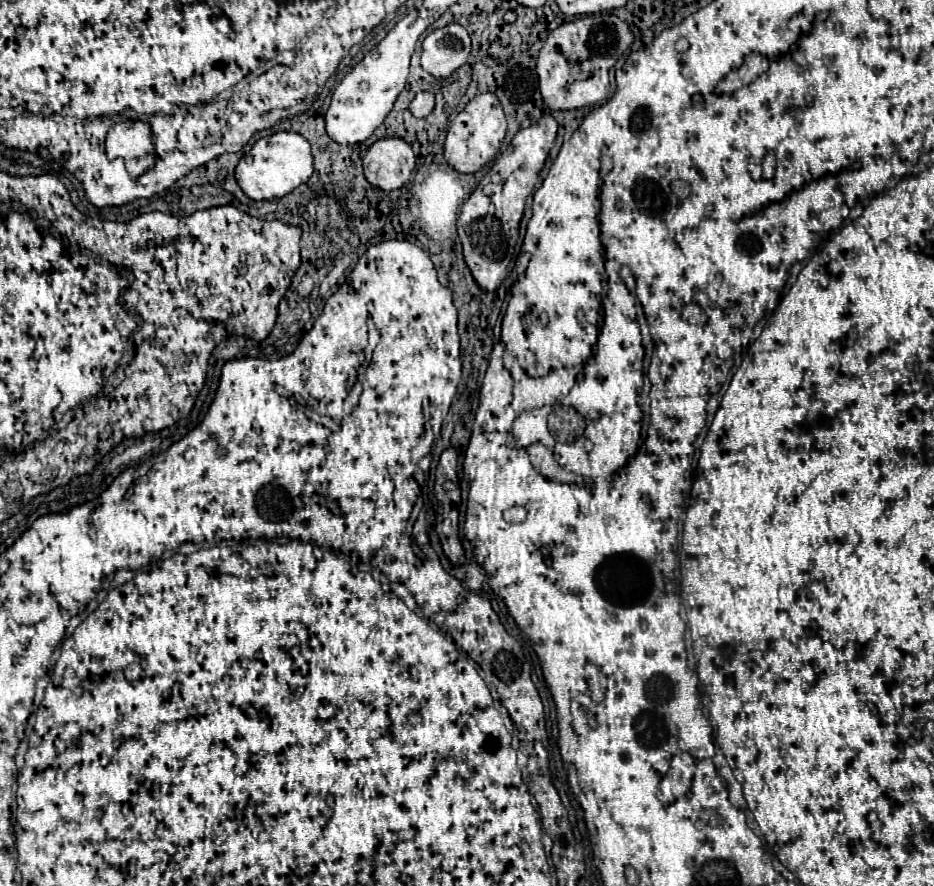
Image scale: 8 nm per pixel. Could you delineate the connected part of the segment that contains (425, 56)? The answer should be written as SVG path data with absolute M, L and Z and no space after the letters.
M458 23L436 29L422 41L422 69L438 79L450 77L468 61L468 55L470 35Z

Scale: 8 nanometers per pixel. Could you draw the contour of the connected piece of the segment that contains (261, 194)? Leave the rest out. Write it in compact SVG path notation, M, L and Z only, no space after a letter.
M280 131L258 139L236 165L236 183L250 199L280 199L298 185L306 183L314 173L310 143L294 131Z

